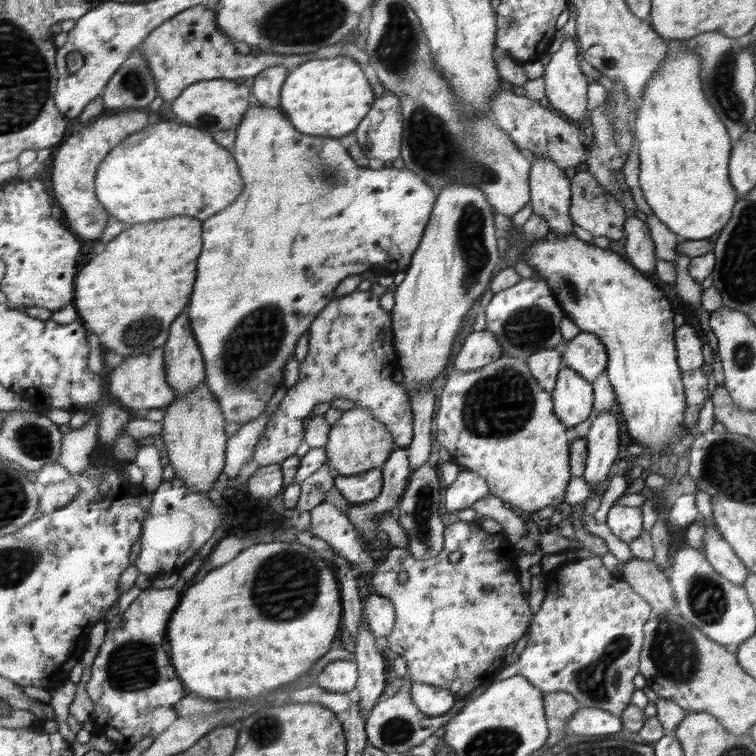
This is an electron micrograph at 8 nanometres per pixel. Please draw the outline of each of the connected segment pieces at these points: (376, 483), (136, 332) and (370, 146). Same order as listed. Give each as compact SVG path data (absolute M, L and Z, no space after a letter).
M383 468L368 469L366 473L358 475L338 475L333 481L347 502L374 501L383 490Z
M174 216L136 224L132 232L118 233L118 238L110 242L108 250L94 258L80 274L76 288L76 308L85 322L85 327L92 330L108 351L116 350L124 358L138 357L138 354L153 352L165 346L171 338L172 326L184 313L184 308L191 305L197 281L196 261L199 260L203 237L203 221L193 216Z
M385 90L380 98L376 98L359 126L356 138L366 158L388 162L399 157L403 140L403 113L402 103L396 95Z

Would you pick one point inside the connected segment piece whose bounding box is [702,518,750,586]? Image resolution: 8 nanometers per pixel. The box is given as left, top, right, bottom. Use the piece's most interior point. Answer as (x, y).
(719, 553)

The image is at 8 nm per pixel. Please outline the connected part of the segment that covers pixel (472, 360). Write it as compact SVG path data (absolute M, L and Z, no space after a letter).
M488 330L472 332L460 346L454 362L454 371L468 372L468 370L480 369L491 365L503 355L503 348L500 348L500 343L492 332Z

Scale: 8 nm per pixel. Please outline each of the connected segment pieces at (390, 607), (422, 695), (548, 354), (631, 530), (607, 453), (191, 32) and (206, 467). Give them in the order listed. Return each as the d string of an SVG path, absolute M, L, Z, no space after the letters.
M370 587L369 596L363 602L363 608L367 625L375 637L386 637L393 632L395 607L390 598L384 598Z
M412 680L410 683L412 702L415 702L415 705L428 716L446 714L456 702L451 691L444 690L443 686L434 686Z
M560 347L539 350L525 361L531 374L544 390L553 390L563 368Z
M613 505L607 514L606 524L618 538L628 544L644 532L640 507Z
M610 409L603 410L591 424L590 431L586 435L587 459L583 477L593 490L598 490L598 484L604 482L608 470L612 468L612 462L618 456L618 420L610 416Z
M207 3L189 8L153 30L141 48L156 77L160 97L165 102L180 98L185 90L196 82L214 79L244 80L257 76L268 67L281 65L278 53L238 54L234 50L234 44L230 42L230 37L217 25L217 14L212 12Z
M201 382L190 394L170 405L163 421L165 428L161 436L169 450L167 462L176 467L177 477L183 478L188 486L200 494L208 494L224 468L224 448L228 440L224 432L226 422L218 399L210 387Z

